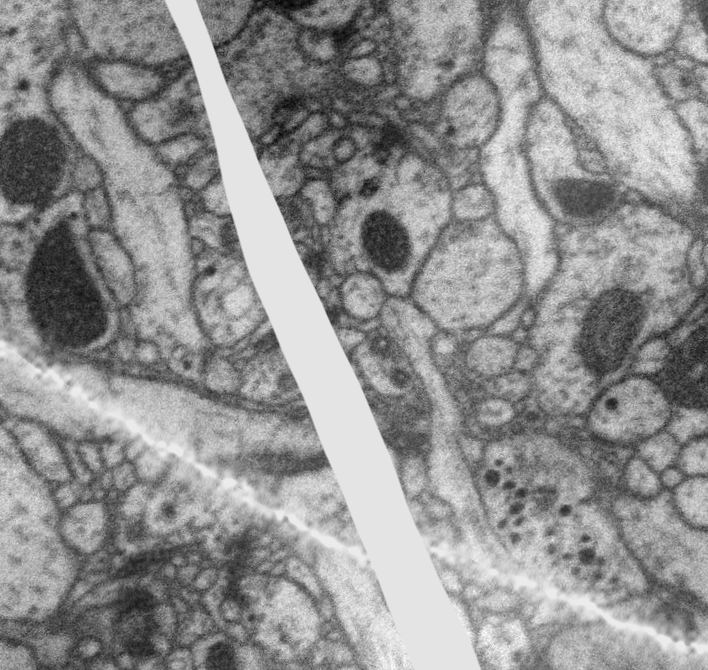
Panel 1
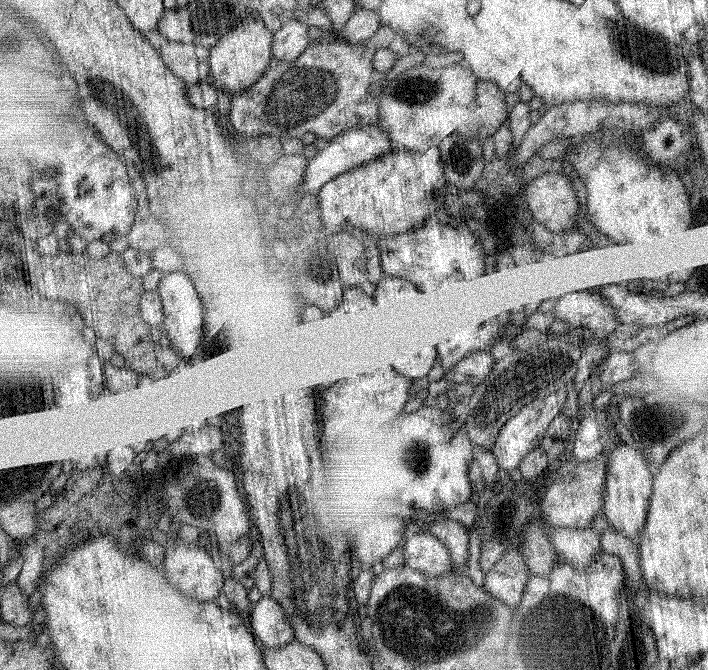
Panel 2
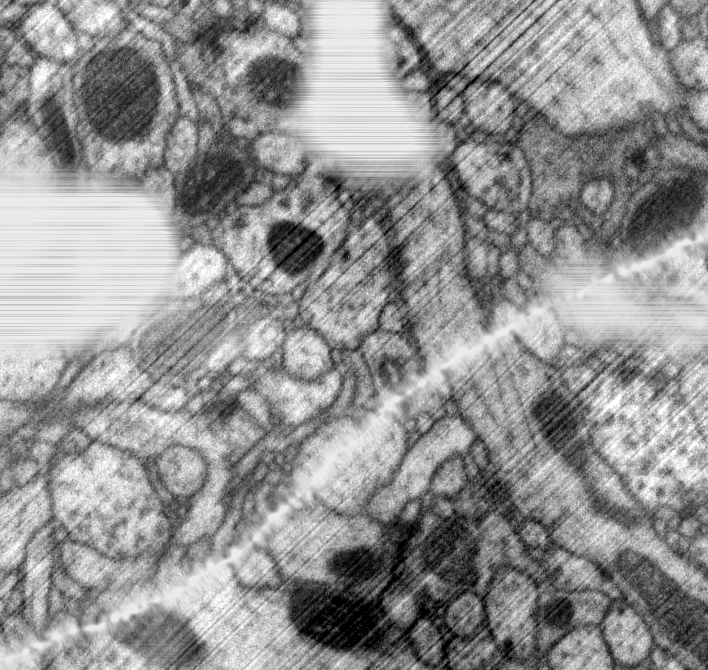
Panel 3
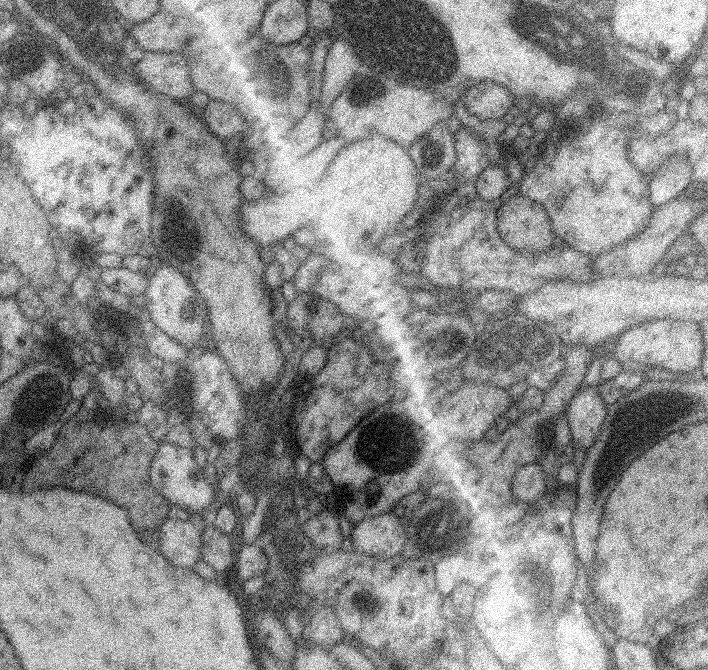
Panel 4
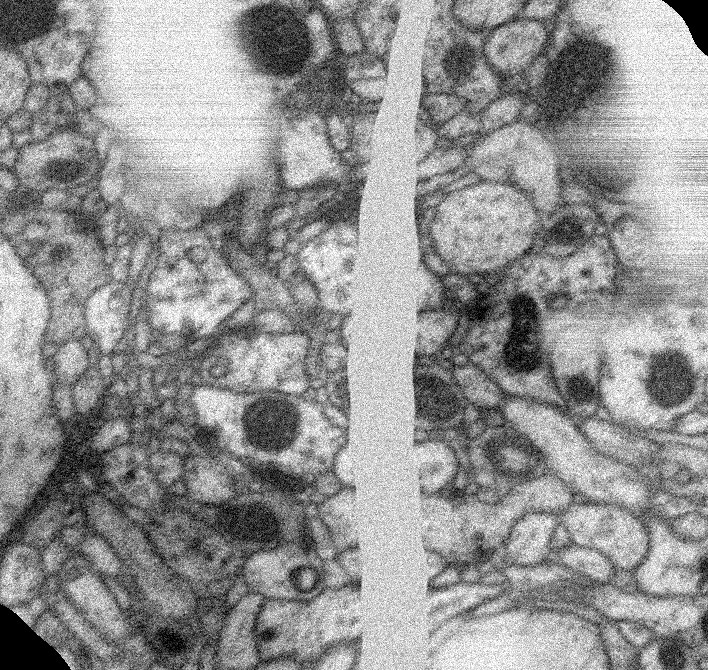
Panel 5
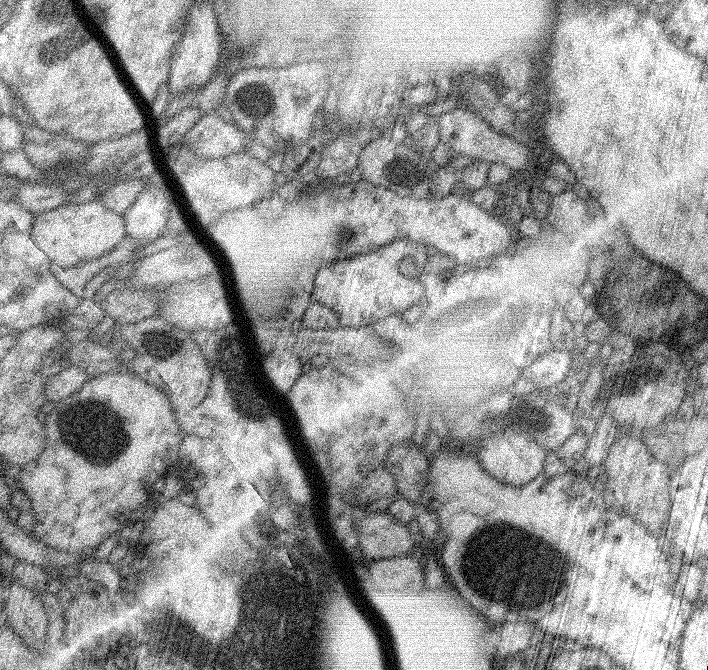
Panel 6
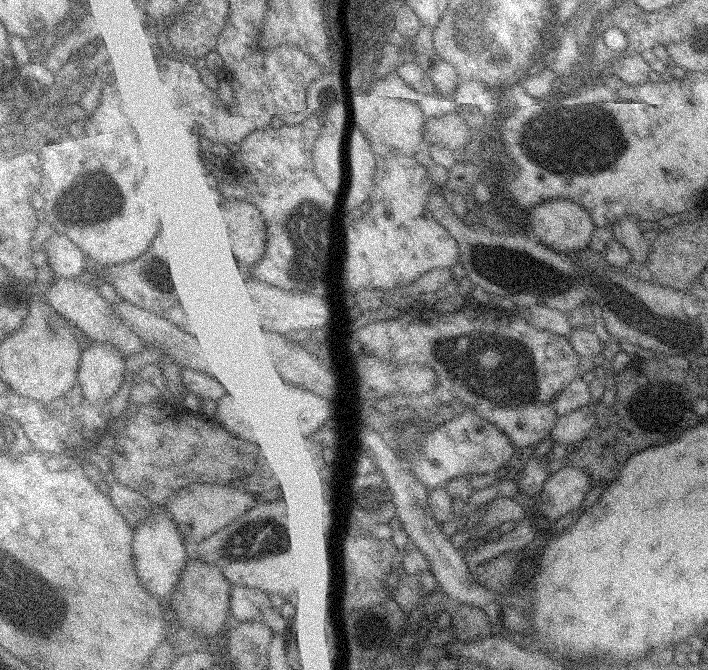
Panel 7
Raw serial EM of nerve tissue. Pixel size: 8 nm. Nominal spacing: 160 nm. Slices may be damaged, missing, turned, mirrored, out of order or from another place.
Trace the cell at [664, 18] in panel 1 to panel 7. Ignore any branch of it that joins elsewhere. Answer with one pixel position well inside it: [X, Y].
[31, 0]

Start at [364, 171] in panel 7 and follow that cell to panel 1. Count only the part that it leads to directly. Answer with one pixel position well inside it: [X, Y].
[467, 282]

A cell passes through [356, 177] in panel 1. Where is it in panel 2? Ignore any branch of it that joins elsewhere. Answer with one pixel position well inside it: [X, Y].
[445, 264]

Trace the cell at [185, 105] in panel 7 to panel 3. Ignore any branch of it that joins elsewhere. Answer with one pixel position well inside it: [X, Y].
[101, 494]

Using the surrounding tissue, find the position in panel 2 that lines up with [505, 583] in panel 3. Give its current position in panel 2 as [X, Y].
[241, 57]

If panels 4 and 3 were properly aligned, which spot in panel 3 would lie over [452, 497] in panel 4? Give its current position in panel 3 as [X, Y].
[236, 199]

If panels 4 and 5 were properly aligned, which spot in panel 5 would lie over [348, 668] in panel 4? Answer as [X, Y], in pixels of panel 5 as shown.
[110, 582]

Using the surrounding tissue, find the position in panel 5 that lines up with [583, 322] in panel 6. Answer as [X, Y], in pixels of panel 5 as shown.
[114, 236]

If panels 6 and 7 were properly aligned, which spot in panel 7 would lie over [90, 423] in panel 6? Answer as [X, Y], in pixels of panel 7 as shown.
[77, 206]

